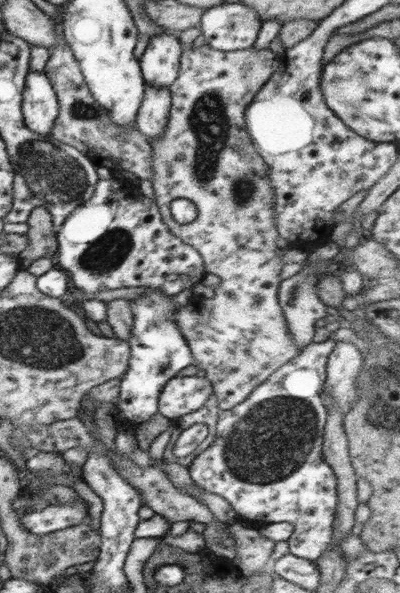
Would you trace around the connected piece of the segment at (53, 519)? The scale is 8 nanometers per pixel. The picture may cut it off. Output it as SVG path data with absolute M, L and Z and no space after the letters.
M86 502L74 504L49 504L41 511L21 514L22 528L30 534L47 537L48 533L85 523L88 515Z

